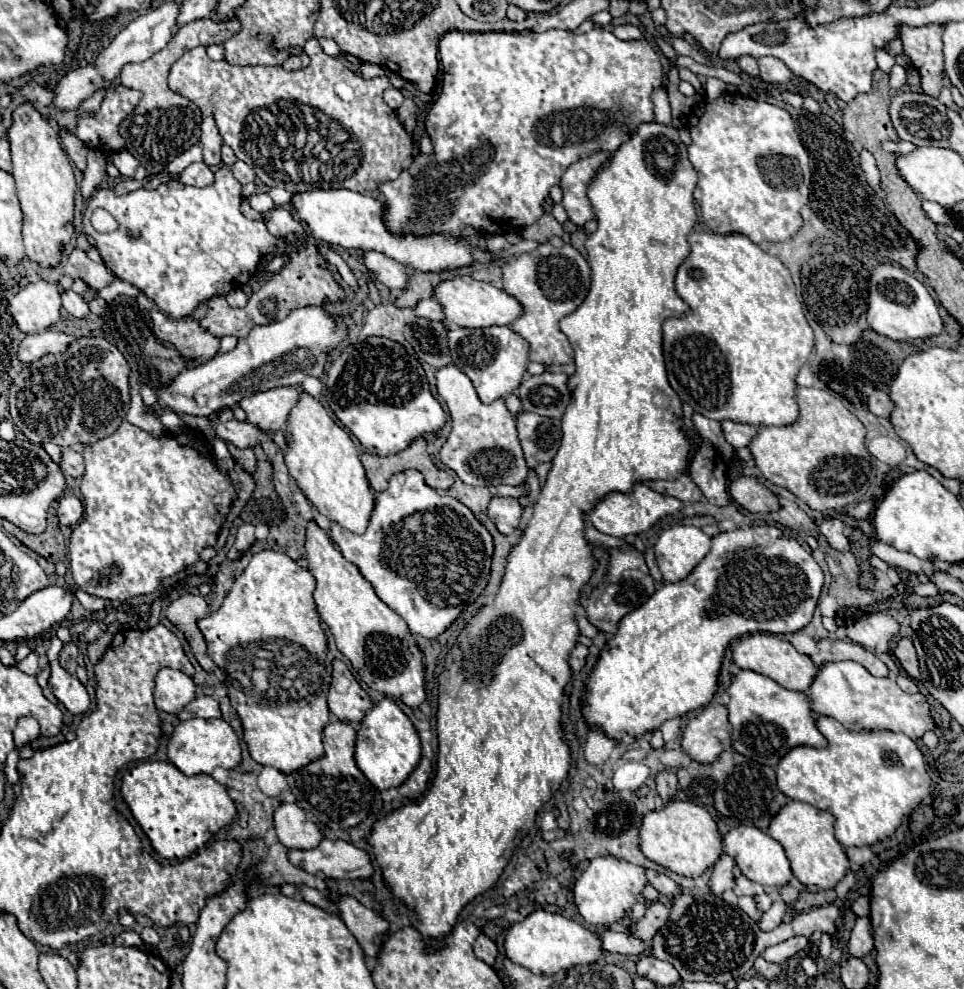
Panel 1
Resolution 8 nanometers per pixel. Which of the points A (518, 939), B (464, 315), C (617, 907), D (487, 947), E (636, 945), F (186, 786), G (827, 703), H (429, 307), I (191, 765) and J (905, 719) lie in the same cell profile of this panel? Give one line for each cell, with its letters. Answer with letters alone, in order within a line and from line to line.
A
B
C
D
E
F
G J
H
I

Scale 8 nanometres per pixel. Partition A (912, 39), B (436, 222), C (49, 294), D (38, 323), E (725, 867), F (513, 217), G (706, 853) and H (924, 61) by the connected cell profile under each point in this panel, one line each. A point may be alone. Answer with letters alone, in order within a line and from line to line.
A H
B F
C D
E
G

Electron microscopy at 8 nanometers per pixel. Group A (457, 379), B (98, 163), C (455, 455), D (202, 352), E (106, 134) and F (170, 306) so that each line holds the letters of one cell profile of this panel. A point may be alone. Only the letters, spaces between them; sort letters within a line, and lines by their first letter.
A C
B
D
E
F

